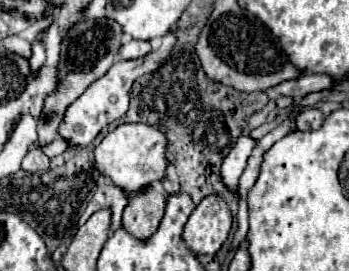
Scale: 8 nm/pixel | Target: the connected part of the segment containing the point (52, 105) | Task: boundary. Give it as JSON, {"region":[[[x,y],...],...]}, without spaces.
{"region":[[[84,20],[76,26],[70,28],[70,32],[62,40],[62,52],[60,52],[60,62],[58,62],[58,74],[60,74],[60,84],[58,90],[46,98],[44,112],[38,120],[38,142],[46,144],[58,138],[58,124],[62,122],[64,110],[68,104],[72,104],[94,80],[98,80],[116,60],[118,48],[122,44],[122,30],[120,24],[114,20]]]}

